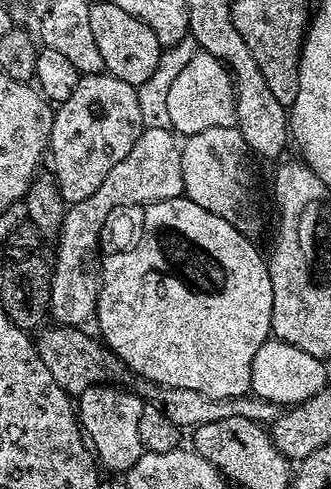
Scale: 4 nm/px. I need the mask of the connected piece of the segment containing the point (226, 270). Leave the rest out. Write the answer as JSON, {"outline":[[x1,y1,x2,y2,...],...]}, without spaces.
{"outline":[[179,197,176,199,169,199,168,201,160,201,159,203,146,203,142,207,121,207,116,209,109,217,108,221,104,225,102,230,102,241,100,244,100,266,102,269,102,277,98,285,98,309,96,312,96,324,98,323,97,334,100,336,102,343,105,344,109,350,113,351,114,355,125,364,127,368,132,372,135,371,142,379,147,379,147,384,157,385,160,387,175,387,176,389,195,390,196,393,206,394,207,397,212,399,230,399,240,398,245,396,250,388,250,376,252,372,252,357,256,354,256,349,260,348,260,345,271,338,272,332,270,329,270,322,272,321,272,277,270,276,270,268,267,260,258,252,258,247,253,243,254,240,249,234,243,234,234,225,229,224,228,221,224,221,223,217,216,217,213,213,208,213,207,210,202,209,196,202,187,199,185,197]]}

